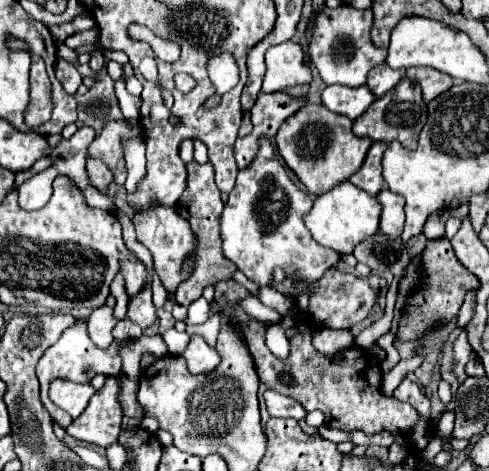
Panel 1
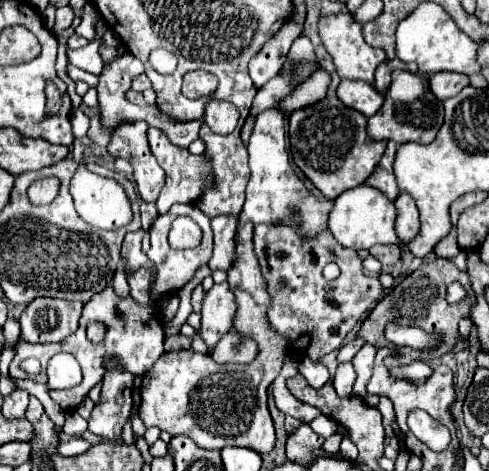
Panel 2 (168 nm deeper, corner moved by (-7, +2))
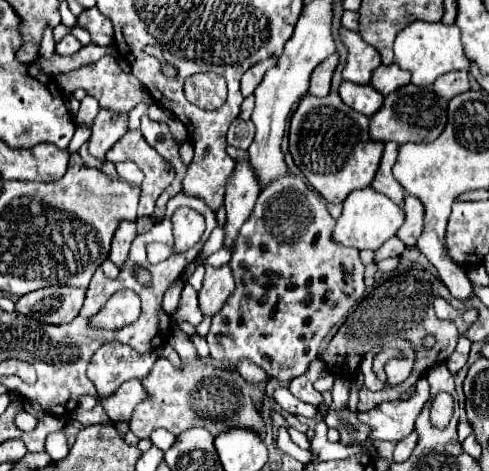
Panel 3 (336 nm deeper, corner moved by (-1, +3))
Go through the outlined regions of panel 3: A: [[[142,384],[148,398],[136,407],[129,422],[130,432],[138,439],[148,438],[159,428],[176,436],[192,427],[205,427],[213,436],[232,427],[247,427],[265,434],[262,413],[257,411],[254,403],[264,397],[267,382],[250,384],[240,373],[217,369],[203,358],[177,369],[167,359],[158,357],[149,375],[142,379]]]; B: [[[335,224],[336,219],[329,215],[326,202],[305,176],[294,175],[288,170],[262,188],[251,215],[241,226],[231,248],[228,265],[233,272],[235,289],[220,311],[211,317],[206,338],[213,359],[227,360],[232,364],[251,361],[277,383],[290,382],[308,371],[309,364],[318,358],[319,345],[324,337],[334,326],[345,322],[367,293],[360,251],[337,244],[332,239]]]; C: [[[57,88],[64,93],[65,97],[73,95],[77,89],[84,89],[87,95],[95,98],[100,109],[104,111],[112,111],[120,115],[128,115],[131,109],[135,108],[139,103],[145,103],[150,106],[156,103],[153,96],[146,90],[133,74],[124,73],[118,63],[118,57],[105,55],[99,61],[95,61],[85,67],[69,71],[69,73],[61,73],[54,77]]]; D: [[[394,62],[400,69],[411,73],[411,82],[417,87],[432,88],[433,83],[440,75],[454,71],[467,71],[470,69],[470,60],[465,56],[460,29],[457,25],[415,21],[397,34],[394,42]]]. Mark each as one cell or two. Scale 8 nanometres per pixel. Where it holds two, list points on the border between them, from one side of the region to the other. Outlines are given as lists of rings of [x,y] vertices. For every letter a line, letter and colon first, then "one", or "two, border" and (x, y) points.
A: one
B: one
C: one
D: one

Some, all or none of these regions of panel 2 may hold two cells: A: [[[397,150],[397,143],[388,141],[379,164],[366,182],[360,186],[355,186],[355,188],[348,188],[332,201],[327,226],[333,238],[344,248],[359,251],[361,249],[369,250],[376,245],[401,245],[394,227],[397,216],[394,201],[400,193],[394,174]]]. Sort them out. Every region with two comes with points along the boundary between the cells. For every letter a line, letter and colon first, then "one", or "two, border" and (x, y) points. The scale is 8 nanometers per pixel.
A: two, border (364, 184), (373, 185), (393, 201)

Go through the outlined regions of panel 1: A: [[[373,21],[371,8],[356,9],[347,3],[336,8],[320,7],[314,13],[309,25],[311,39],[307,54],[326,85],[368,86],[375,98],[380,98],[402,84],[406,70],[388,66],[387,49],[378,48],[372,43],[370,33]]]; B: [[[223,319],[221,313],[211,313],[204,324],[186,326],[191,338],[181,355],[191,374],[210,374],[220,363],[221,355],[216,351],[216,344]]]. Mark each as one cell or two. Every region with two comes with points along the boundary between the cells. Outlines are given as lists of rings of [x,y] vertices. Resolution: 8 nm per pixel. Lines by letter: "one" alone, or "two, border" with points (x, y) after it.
A: two, border (385, 62), (376, 65), (366, 75), (365, 85)
B: two, border (191, 337), (194, 334), (200, 335), (215, 349)

